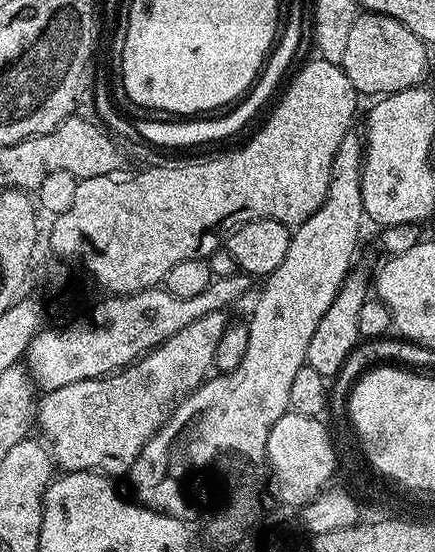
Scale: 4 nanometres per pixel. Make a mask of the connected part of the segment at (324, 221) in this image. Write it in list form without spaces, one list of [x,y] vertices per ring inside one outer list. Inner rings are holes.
[[[350,129],[343,141],[339,141],[339,149],[335,149],[335,161],[331,169],[331,185],[327,189],[327,197],[323,205],[307,221],[303,221],[290,234],[287,245],[287,257],[283,257],[283,265],[275,269],[264,280],[265,288],[257,295],[257,304],[253,307],[253,316],[247,319],[249,336],[247,337],[247,353],[243,353],[243,361],[233,371],[214,374],[195,391],[189,392],[184,399],[173,408],[156,433],[143,447],[143,453],[135,457],[127,479],[137,486],[136,502],[149,507],[153,511],[163,511],[166,515],[178,517],[188,516],[189,507],[181,496],[181,487],[175,480],[184,473],[185,467],[196,472],[218,458],[219,453],[234,451],[258,457],[267,445],[267,437],[271,433],[271,425],[279,421],[289,410],[291,397],[291,381],[301,367],[306,366],[307,345],[311,345],[311,337],[319,321],[323,321],[323,313],[327,313],[331,301],[345,284],[345,279],[354,266],[353,258],[357,255],[357,242],[361,239],[361,223],[363,224],[363,195],[361,193],[361,162],[365,159],[365,142],[356,130]]]

